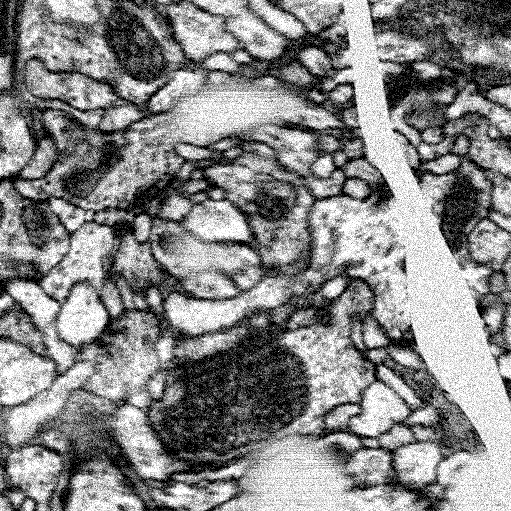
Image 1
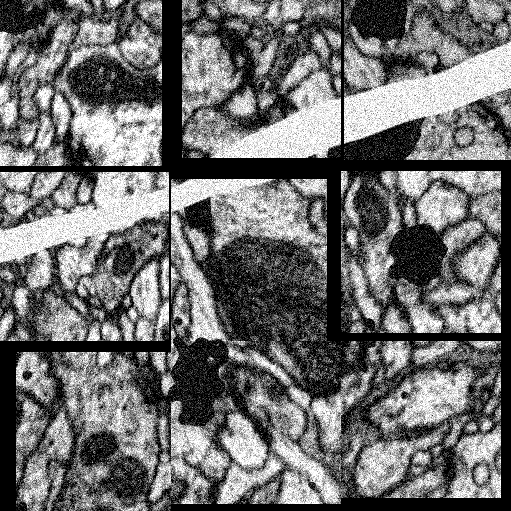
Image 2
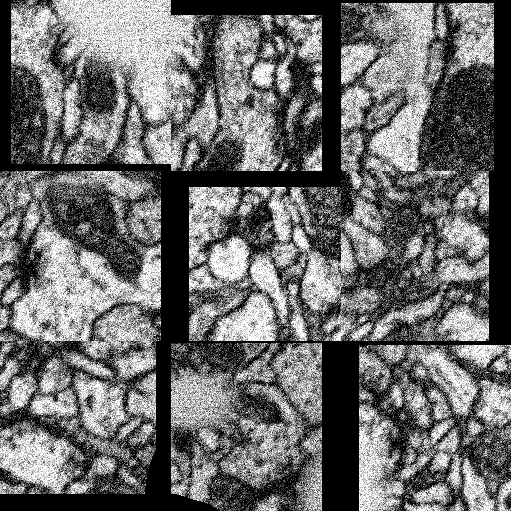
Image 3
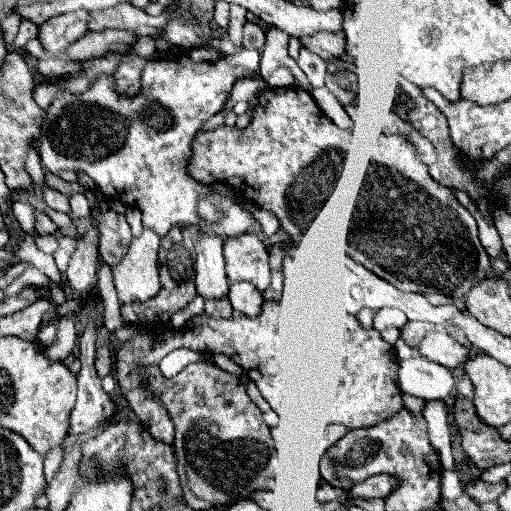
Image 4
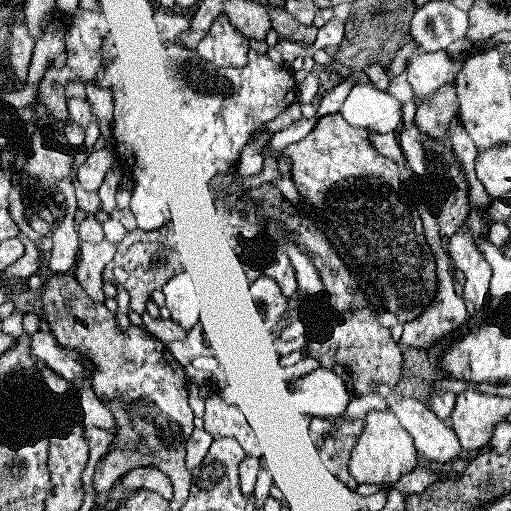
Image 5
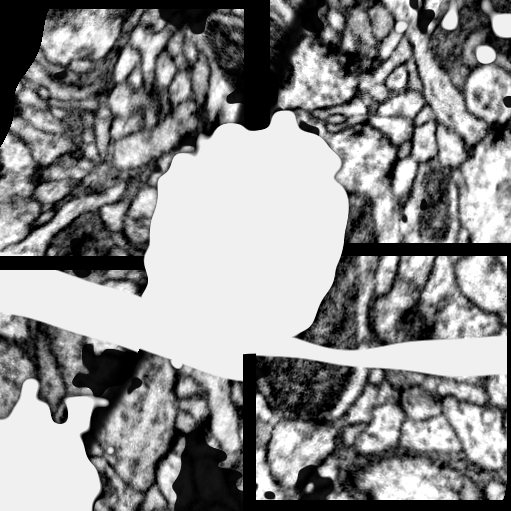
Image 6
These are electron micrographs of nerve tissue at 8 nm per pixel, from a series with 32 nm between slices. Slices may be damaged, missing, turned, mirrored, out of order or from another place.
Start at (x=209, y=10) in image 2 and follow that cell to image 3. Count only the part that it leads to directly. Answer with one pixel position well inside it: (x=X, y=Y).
(x=395, y=391)

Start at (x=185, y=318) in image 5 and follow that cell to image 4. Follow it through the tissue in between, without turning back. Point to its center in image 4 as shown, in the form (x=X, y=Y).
(x=212, y=282)

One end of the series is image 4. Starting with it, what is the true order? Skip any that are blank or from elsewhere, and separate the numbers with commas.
4, 6, 3, 2, 1, 5

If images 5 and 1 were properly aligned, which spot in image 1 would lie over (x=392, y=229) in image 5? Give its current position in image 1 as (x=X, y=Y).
(x=253, y=417)

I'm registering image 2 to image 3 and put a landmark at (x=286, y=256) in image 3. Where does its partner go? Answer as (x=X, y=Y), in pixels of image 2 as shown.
(x=293, y=421)

